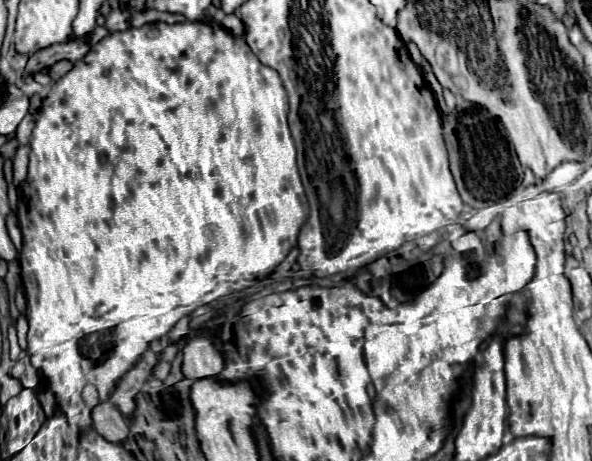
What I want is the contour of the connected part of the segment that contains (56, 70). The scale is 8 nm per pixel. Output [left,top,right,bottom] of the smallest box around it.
[49,60,73,80]

